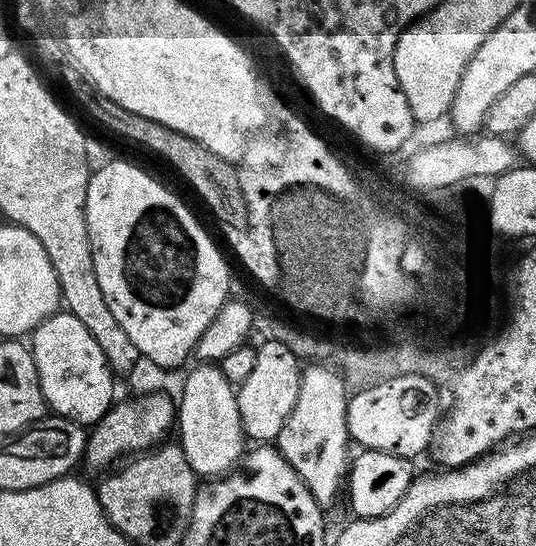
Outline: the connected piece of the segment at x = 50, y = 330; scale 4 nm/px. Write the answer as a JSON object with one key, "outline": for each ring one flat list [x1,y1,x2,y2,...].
{"outline":[[58,310,53,316,47,316,37,328,30,333,30,347,34,366,38,370,38,382,42,386,44,401,55,415,65,416,76,424,91,426,98,423,112,408,116,392,116,384,112,367,106,362,106,354,102,354,102,346,94,342,94,334,78,322,67,310]]}

